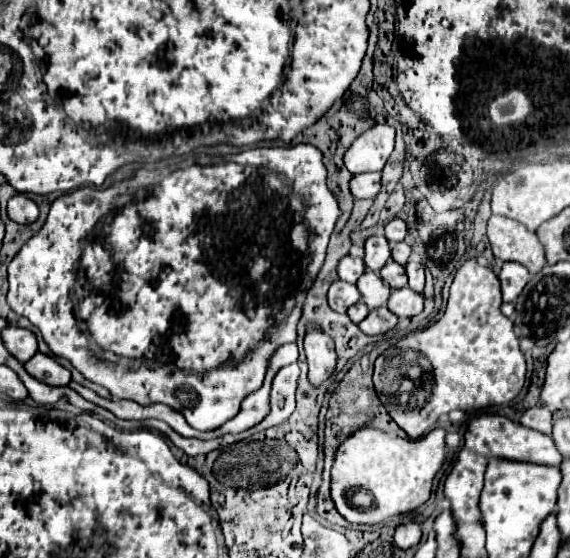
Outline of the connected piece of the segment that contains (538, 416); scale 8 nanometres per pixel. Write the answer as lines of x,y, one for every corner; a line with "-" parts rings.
536,405
536,407
528,409
528,411
522,415
520,423
522,423
524,427
536,429
536,431
540,431
540,433
544,433
544,435
550,435
550,433
552,433
552,413
550,413
550,409
544,409
542,405

